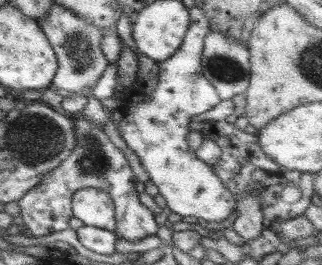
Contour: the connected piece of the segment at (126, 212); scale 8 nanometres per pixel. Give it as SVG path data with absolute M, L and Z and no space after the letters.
M73 116L75 125L75 150L59 164L53 173L44 175L39 180L39 186L27 190L23 198L18 200L20 216L24 221L29 238L47 236L51 232L59 232L69 228L69 220L73 217L72 200L74 191L80 188L101 189L113 199L116 216L116 224L121 234L121 240L137 242L145 236L155 236L159 225L155 221L155 215L147 209L139 200L139 193L135 188L135 174L128 164L128 160L105 134L103 127L93 124L91 120Z

